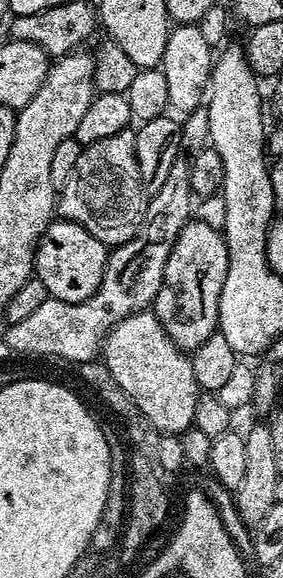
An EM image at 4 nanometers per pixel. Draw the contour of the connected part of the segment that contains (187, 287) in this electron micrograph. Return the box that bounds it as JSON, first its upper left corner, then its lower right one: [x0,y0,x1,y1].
[153,221,228,353]

